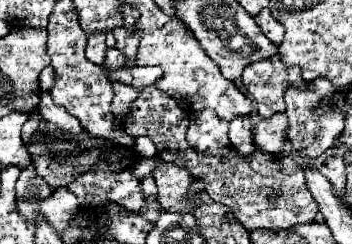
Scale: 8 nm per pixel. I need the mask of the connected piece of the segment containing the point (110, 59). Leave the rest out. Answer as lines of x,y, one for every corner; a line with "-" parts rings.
109,49
107,53
105,53
105,69
109,69
109,71
113,71
113,69
117,69
117,67
121,67
125,63
125,55
119,51
119,49

